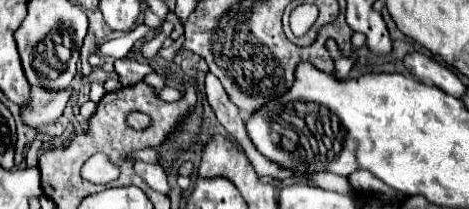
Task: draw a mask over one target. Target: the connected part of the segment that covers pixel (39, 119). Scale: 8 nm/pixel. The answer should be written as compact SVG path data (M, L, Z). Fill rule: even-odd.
M33 87L27 99L27 105L21 107L21 119L27 127L39 129L57 117L61 117L65 103L69 101L73 89L65 89L63 93L47 93L41 87Z

